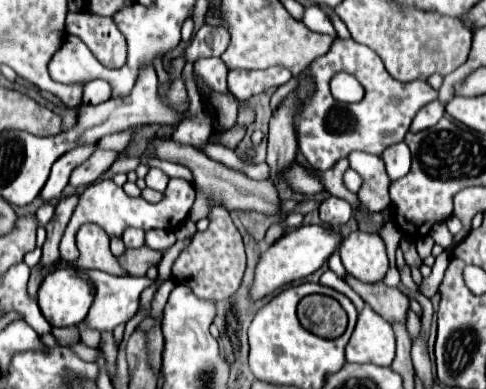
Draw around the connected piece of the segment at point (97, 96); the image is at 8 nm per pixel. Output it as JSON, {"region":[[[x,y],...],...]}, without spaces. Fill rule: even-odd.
{"region":[[[93,80],[83,86],[83,104],[99,104],[111,98],[111,86],[105,80]]]}

